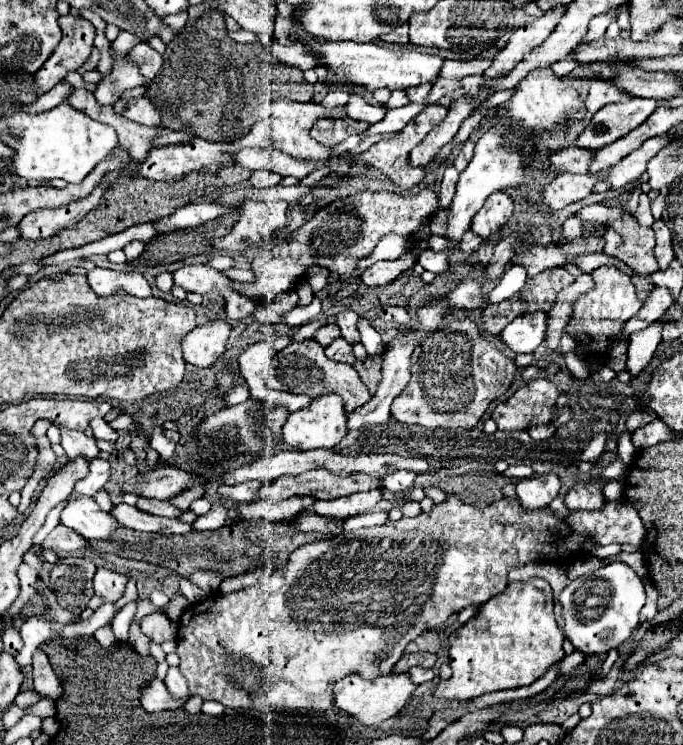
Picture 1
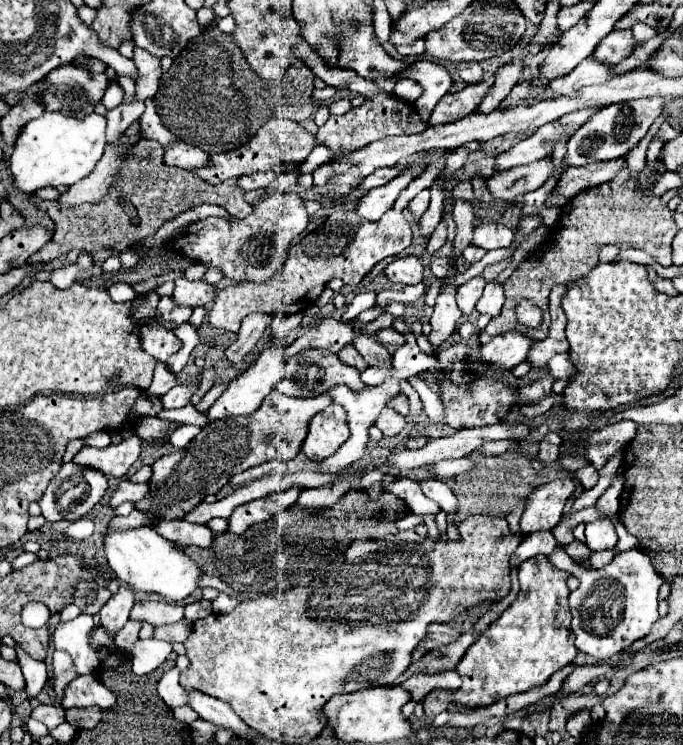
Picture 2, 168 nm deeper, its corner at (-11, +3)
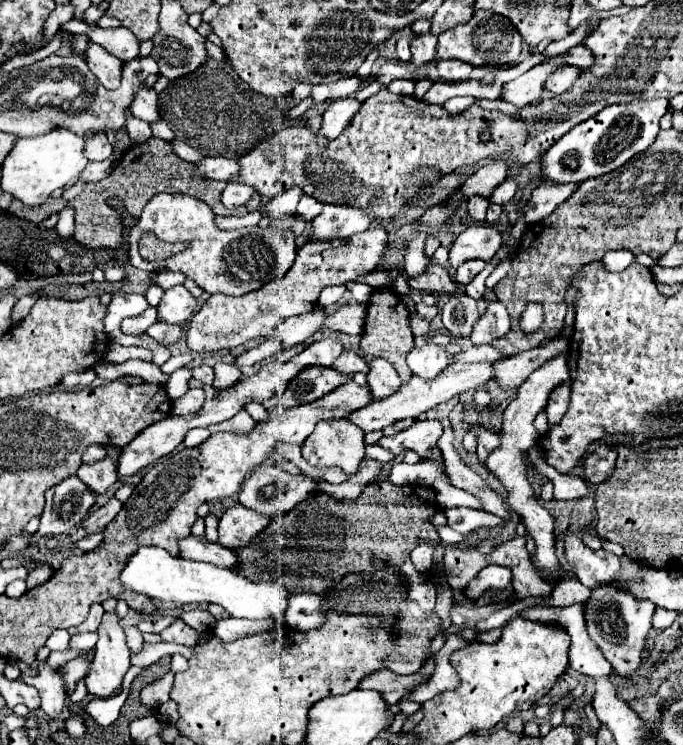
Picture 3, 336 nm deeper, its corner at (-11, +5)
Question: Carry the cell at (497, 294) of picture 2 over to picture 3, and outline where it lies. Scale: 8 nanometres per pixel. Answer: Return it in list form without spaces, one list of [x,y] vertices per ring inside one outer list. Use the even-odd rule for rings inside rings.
[[[498,299],[488,301],[486,313],[474,323],[474,331],[470,335],[474,345],[484,345],[490,343],[496,337],[502,337],[510,329],[510,315]]]

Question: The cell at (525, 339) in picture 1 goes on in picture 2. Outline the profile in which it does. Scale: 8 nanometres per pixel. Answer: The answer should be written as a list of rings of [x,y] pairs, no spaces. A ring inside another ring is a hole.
[[[504,333],[494,337],[490,343],[482,345],[476,359],[496,369],[512,369],[526,359],[528,349],[532,345],[534,341],[520,333]]]

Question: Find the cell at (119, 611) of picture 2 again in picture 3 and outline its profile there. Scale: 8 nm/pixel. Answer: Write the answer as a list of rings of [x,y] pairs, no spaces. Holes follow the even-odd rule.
[[[108,611],[98,627],[96,655],[92,669],[86,675],[88,691],[96,697],[110,697],[120,689],[122,677],[130,667],[130,649],[122,629],[122,619],[116,611]]]

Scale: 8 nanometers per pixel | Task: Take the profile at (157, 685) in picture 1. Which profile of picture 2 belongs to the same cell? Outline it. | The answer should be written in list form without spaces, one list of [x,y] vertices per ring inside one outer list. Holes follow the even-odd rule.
[[[184,705],[184,707],[176,707],[176,709],[174,709],[174,717],[176,717],[176,721],[186,723],[186,725],[192,725],[192,723],[198,719],[196,711],[192,711],[188,705]]]

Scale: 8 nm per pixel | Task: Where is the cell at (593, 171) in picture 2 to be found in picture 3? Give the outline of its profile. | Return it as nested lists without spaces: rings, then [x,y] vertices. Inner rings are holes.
[[[542,183],[536,187],[536,191],[532,193],[524,215],[526,215],[526,223],[536,223],[544,217],[548,217],[560,203],[564,203],[572,191],[576,191],[580,183]]]

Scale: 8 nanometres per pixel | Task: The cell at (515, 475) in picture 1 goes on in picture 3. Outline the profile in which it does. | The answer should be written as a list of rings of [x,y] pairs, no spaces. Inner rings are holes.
[[[570,381],[550,393],[550,399],[548,399],[548,405],[546,405],[546,415],[548,415],[548,427],[550,429],[560,423],[560,419],[564,417],[564,413],[568,409],[568,403],[570,403]]]

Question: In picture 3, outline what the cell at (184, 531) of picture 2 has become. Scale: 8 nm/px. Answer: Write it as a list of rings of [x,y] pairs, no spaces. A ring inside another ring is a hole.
[[[186,535],[180,539],[180,555],[186,559],[196,559],[196,561],[206,561],[218,567],[228,567],[232,569],[236,565],[236,555],[222,547],[216,541],[208,541],[206,537],[196,537],[196,535]]]

